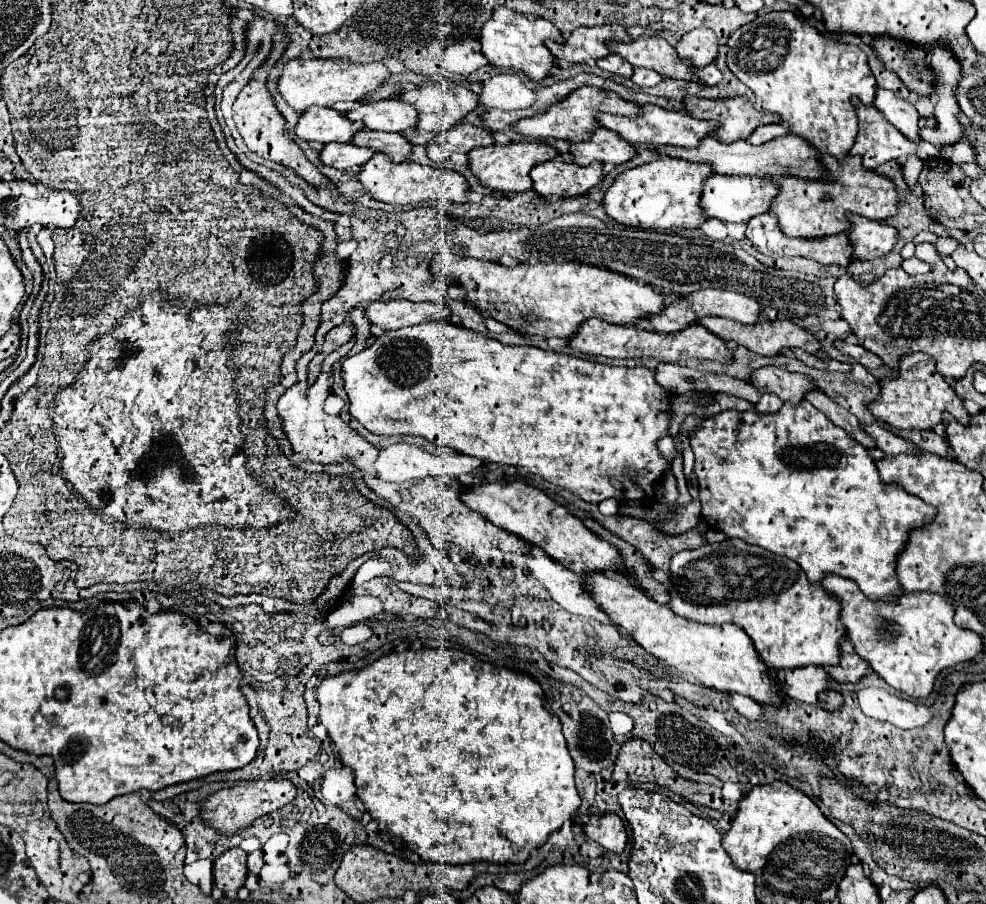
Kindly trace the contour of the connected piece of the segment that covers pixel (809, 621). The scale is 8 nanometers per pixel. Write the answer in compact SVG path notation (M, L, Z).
M725 539L723 543L707 543L693 551L681 551L671 559L671 603L669 607L687 619L699 623L735 623L751 637L757 653L767 667L793 669L805 665L835 665L839 663L839 641L845 627L839 619L841 601L825 591L821 583L809 583L803 569L781 555L749 545L741 539Z

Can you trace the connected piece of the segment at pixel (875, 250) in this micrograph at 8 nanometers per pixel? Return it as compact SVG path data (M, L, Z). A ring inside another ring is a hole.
M851 215L849 219L853 225L853 229L849 231L853 243L853 259L863 261L863 259L875 259L891 253L899 237L895 227L887 223L863 219L857 215Z

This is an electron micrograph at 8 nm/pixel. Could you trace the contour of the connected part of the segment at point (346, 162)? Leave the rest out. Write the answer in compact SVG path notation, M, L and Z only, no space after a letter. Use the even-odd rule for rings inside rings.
M329 143L321 151L321 161L325 165L331 165L335 169L351 169L351 167L361 167L375 155L373 149L357 147L353 143L341 145L341 143Z

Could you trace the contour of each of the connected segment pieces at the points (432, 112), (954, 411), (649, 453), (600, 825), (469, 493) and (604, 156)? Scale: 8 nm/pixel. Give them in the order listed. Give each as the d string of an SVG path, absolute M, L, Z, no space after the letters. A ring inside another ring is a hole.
M447 79L429 83L427 87L417 87L411 93L403 93L401 99L417 107L417 129L433 133L441 133L455 127L479 107L477 93Z
M913 353L905 355L899 363L899 377L895 379L883 379L881 383L881 397L871 403L871 413L897 429L933 429L941 423L941 413L948 411L955 419L964 426L970 422L970 414L964 408L962 402L957 401L953 387L947 383L943 375L937 373L935 359L925 353Z
M431 321L421 323L413 327L403 327L397 331L389 331L381 337L377 337L367 349L361 353L347 357L343 363L341 377L345 381L345 391L349 395L351 407L349 413L371 433L375 435L419 435L425 437L441 447L451 447L459 453L473 455L481 461L491 461L499 465L513 465L513 467L525 467L529 473L543 477L545 481L569 489L575 495L579 495L587 503L601 503L605 499L617 499L621 501L641 501L653 497L655 483L669 473L671 461L665 459L659 449L657 441L669 433L669 423L673 417L671 409L671 393L665 391L657 379L655 371L647 367L609 367L601 363L591 363L579 357L543 351L537 347L519 347L519 345L503 345L491 337L485 337L481 333L475 333L471 329L447 323L447 321Z
M615 813L605 815L591 815L589 823L583 825L585 835L605 847L607 851L621 853L627 845L627 833L623 827L623 821Z
M487 481L481 487L471 487L463 491L463 503L471 507L473 511L481 513L483 517L487 517L493 525L543 549L553 559L559 559L559 563L563 563L567 569L575 571L581 577L595 571L599 573L603 571L625 573L627 571L619 551L611 543L603 541L591 529L587 529L583 521L575 517L567 507L559 505L557 501L547 497L543 491L529 487L521 481L513 481L513 483Z
M599 127L589 141L571 143L571 155L577 165L589 165L593 161L621 165L637 155L635 145L621 139L615 131Z

